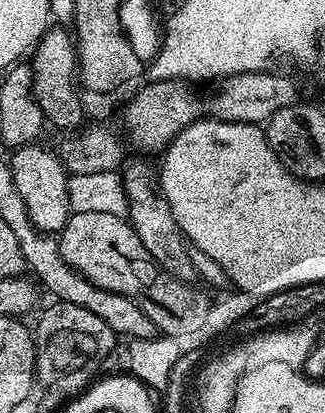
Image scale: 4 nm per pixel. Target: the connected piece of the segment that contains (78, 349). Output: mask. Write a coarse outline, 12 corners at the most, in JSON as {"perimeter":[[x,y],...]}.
{"perimeter":[[58,300],[33,326],[40,387],[70,395],[100,373],[117,336]]}

